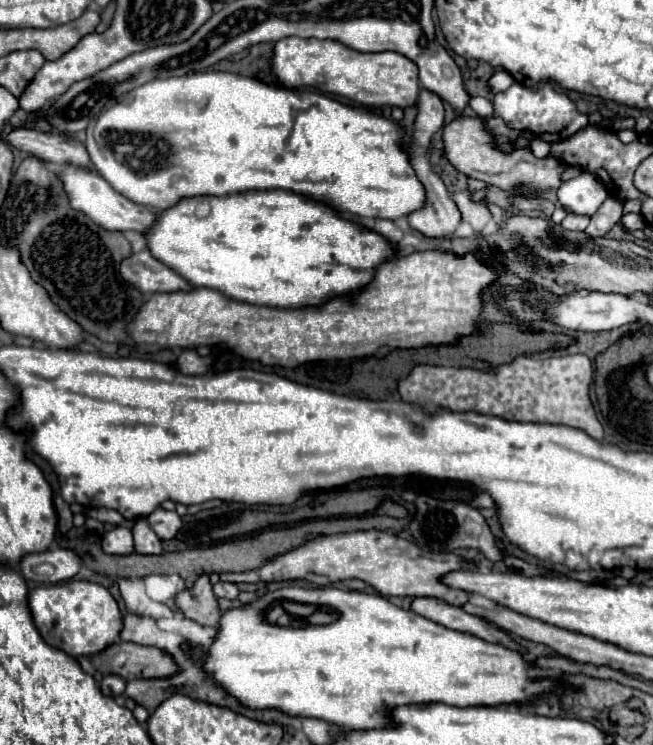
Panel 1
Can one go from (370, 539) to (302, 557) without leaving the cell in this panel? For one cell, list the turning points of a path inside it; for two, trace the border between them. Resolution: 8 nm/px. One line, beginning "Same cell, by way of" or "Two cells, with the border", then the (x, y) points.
Same cell, by way of (336, 542)

